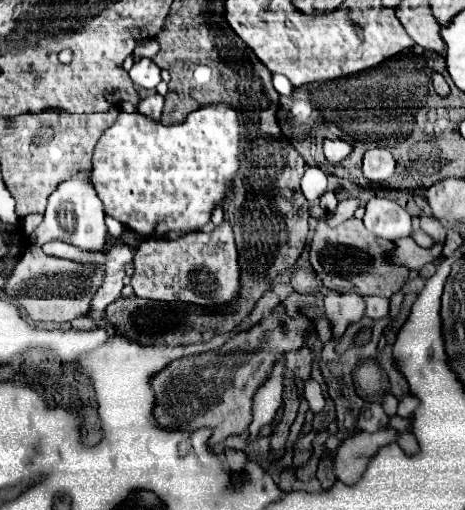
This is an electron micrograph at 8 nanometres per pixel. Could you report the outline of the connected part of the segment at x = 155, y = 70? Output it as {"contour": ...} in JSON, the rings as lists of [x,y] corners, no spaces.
{"contour":[[[141,58],[139,62],[133,64],[133,68],[129,70],[129,76],[133,80],[135,86],[139,88],[155,88],[161,82],[161,70],[155,62],[151,62],[149,58]]]}

